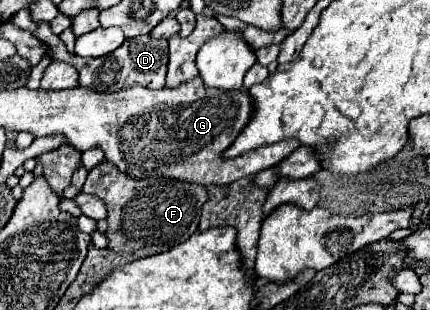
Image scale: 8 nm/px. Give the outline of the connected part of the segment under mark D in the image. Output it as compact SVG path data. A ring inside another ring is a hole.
M58 36L48 40L52 46L52 54L56 60L64 60L72 64L80 72L80 86L88 86L98 92L116 92L130 84L140 84L146 88L164 88L166 86L166 64L168 64L168 42L152 36L140 36L140 38L128 38L120 48L116 48L112 54L100 56L100 58L82 58L82 56L70 56L66 52L66 46Z

